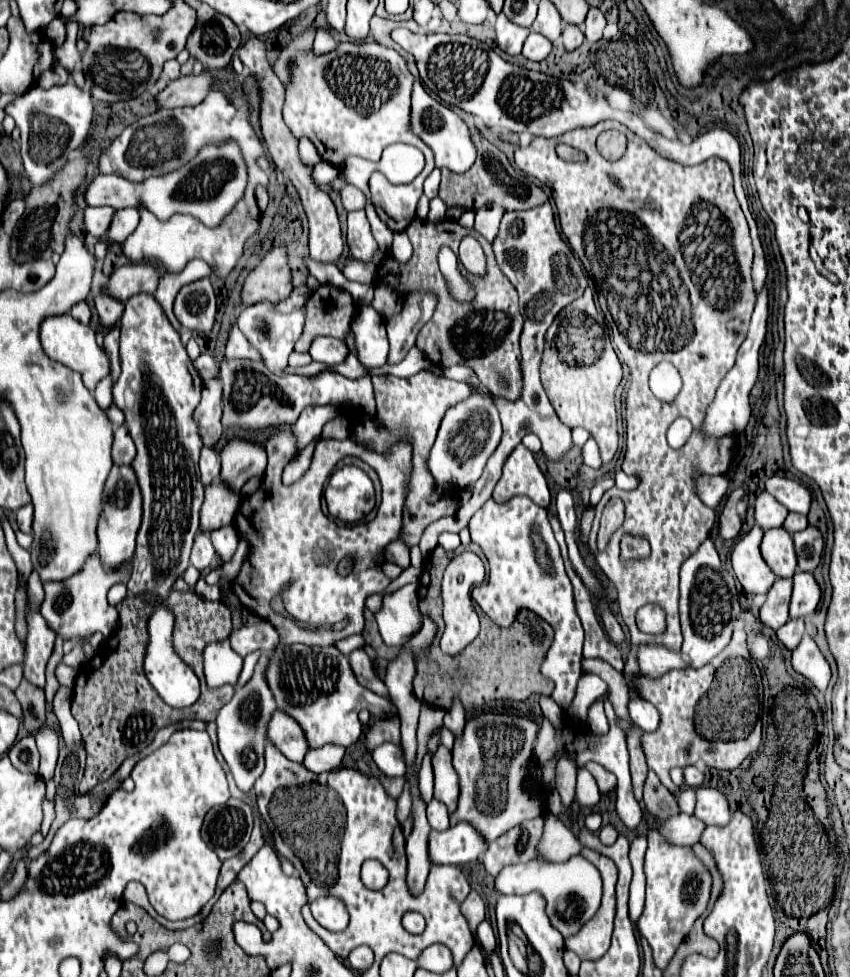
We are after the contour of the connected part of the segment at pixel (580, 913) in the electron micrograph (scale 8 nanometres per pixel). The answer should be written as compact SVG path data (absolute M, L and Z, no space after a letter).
M576 854L568 858L566 862L550 862L550 860L532 860L526 864L516 864L516 866L506 866L498 878L496 878L496 888L502 894L528 894L528 892L538 892L546 900L546 914L560 930L564 938L570 938L572 934L580 932L580 926L584 922L592 920L596 910L600 908L602 902L602 878L596 866L584 858L582 854Z

